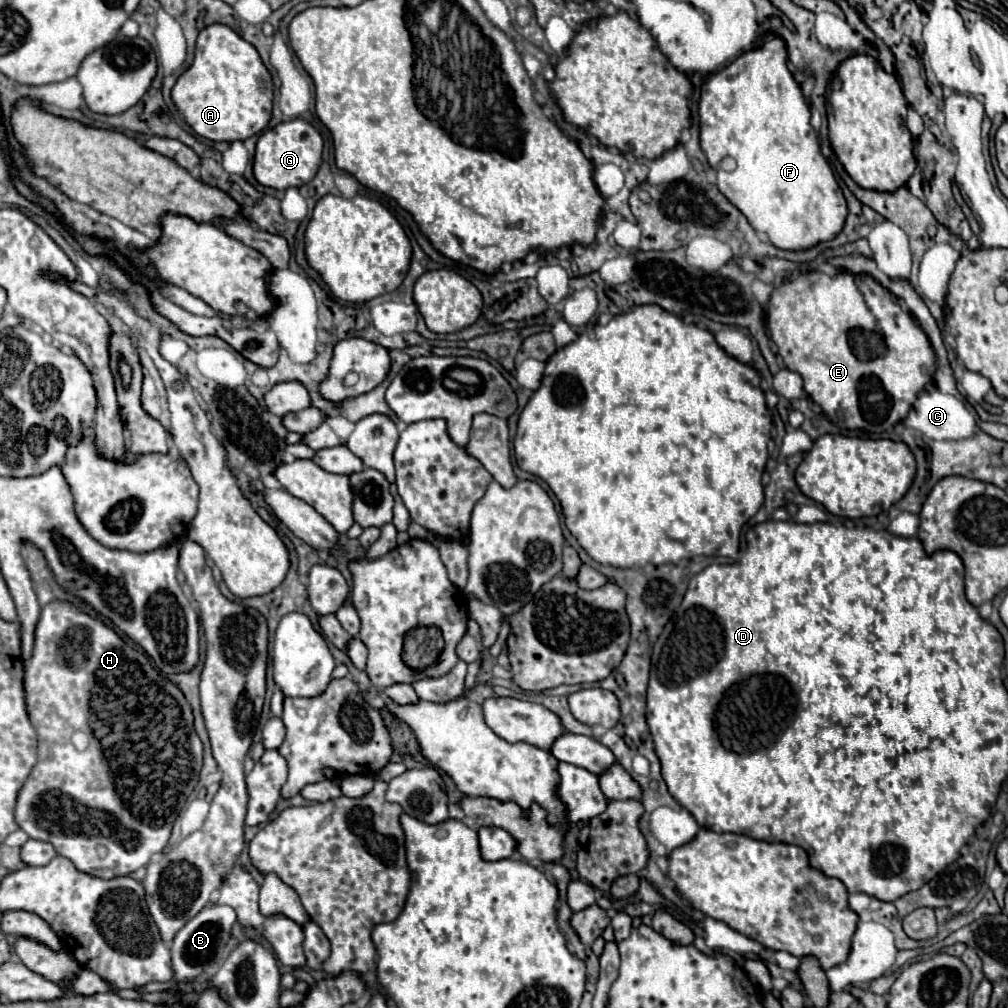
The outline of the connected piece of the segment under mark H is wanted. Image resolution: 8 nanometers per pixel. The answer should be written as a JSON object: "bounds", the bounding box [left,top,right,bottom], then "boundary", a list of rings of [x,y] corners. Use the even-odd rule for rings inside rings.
{"bounds":[15,600,203,878],"boundary":[[[53,600],[41,610],[41,618],[37,624],[35,632],[35,648],[31,660],[25,662],[25,696],[27,696],[27,712],[29,720],[37,730],[39,736],[39,762],[35,764],[33,772],[25,780],[19,796],[17,796],[17,806],[15,806],[15,822],[29,834],[33,840],[49,842],[57,854],[69,858],[77,870],[99,876],[99,878],[115,878],[115,876],[127,876],[135,872],[141,866],[147,866],[151,856],[161,852],[171,836],[171,828],[175,818],[179,816],[183,804],[195,790],[199,782],[199,772],[203,766],[203,744],[195,732],[193,726],[193,712],[183,696],[183,692],[159,670],[153,666],[151,658],[131,646],[125,638],[121,638],[113,628],[103,624],[101,620],[89,616],[87,612],[79,610],[75,604],[65,602],[65,600]],[[93,782],[105,784],[97,790],[89,790]]]}

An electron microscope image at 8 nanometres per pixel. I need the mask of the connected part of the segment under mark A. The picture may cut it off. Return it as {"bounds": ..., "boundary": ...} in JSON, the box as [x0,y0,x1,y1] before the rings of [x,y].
{"bounds":[171,24,273,142],"boundary":[[[217,24],[199,32],[195,60],[179,76],[171,96],[195,134],[213,142],[235,142],[261,134],[269,124],[273,80],[257,48],[229,26]]]}

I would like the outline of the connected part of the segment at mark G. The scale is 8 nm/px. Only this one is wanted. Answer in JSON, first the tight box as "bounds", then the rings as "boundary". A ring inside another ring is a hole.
{"bounds":[253,118,323,190],"boundary":[[[295,118],[289,122],[281,122],[271,130],[265,130],[259,136],[257,150],[255,150],[255,162],[253,162],[253,174],[259,184],[287,190],[291,186],[303,186],[307,184],[319,170],[323,156],[323,138],[321,134],[305,120]]]}

